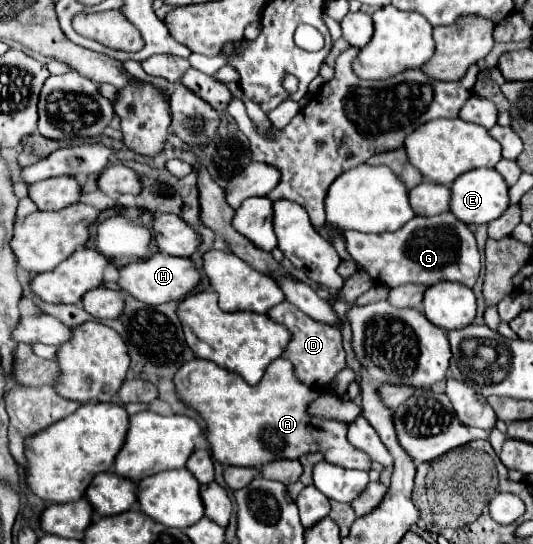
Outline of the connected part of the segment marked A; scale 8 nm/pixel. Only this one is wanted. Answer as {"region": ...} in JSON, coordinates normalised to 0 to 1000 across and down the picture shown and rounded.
{"region":[[[371,656],[334,678],[326,704],[338,733],[383,767],[398,836],[417,855],[488,858],[518,844],[563,844],[567,836],[600,829],[615,851],[694,866],[698,844],[683,829],[660,822],[649,807],[653,778],[630,770],[589,770],[578,763],[578,744],[600,726],[600,719],[563,704],[548,667],[533,656],[507,667],[499,689],[477,711],[447,686],[424,682],[402,664],[379,664]]]}

